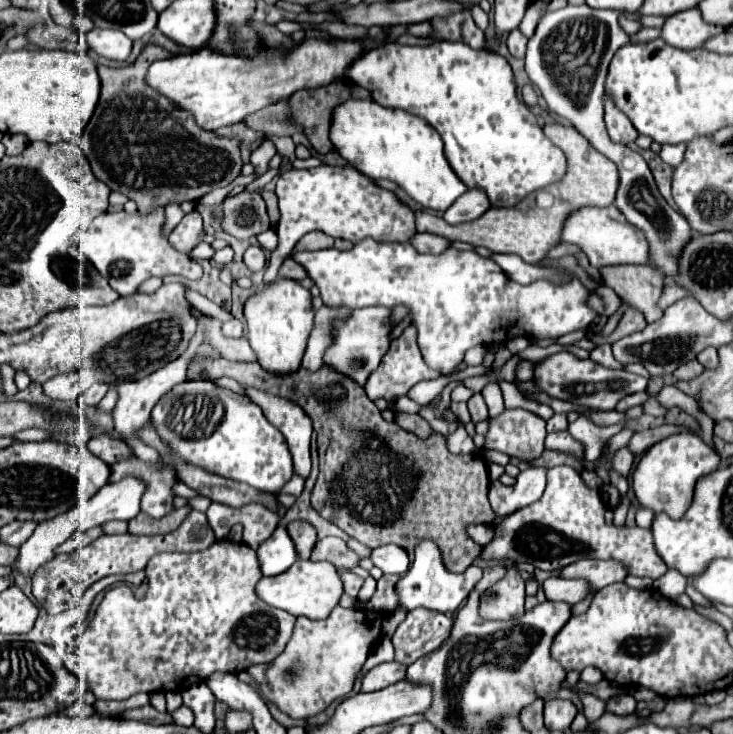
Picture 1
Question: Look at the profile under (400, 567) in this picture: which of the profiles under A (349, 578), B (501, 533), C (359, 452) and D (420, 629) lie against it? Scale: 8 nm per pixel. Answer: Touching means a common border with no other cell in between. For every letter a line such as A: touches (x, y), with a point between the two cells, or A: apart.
A: apart
B: apart
C: touches (392, 543)
D: apart

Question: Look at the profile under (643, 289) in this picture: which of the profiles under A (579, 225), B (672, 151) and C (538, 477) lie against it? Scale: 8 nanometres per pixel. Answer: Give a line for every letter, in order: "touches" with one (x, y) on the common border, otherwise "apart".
A: touches (627, 264)
B: apart
C: apart

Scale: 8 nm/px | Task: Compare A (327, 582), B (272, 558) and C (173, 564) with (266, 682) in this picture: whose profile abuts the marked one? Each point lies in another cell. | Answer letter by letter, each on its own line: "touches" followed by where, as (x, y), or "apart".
A: touches (317, 619)
B: apart
C: touches (279, 653)

